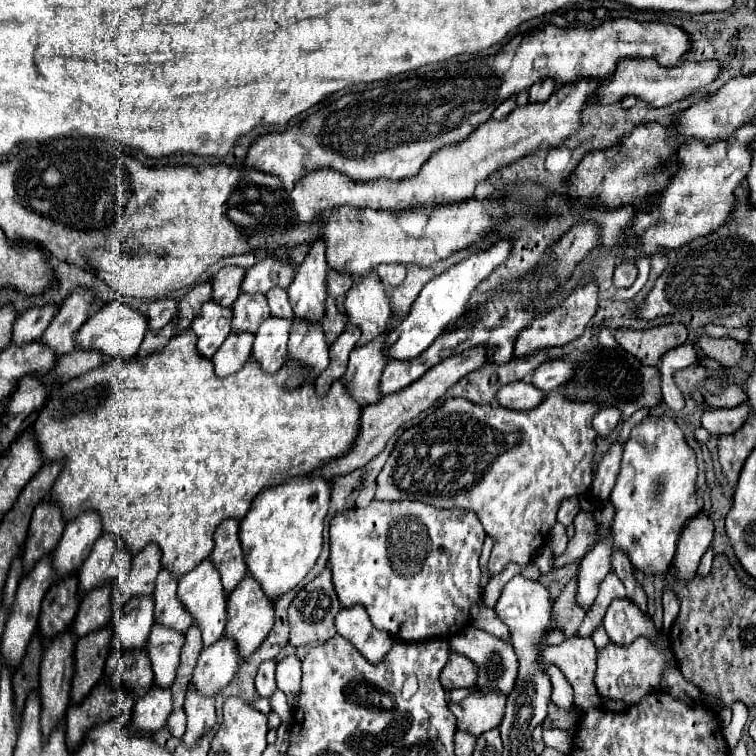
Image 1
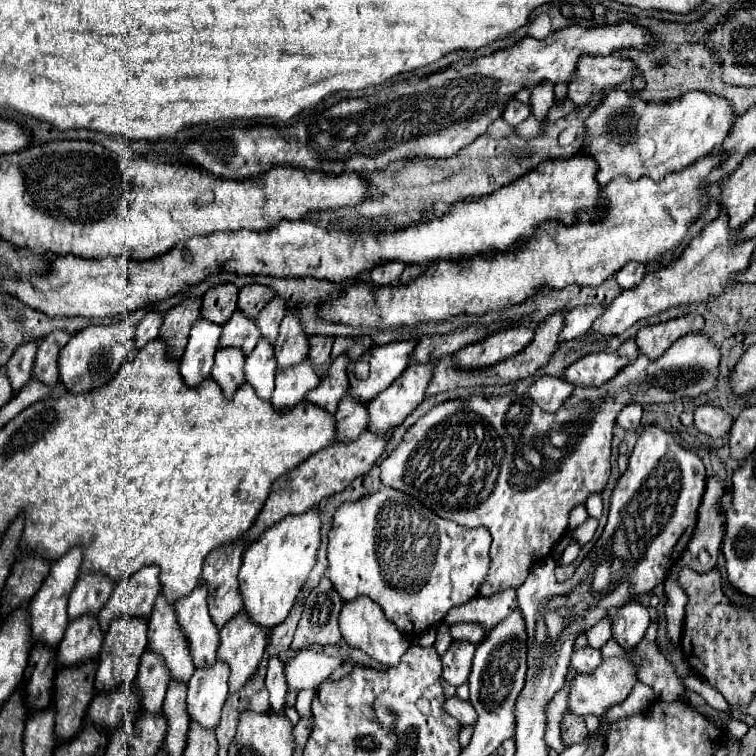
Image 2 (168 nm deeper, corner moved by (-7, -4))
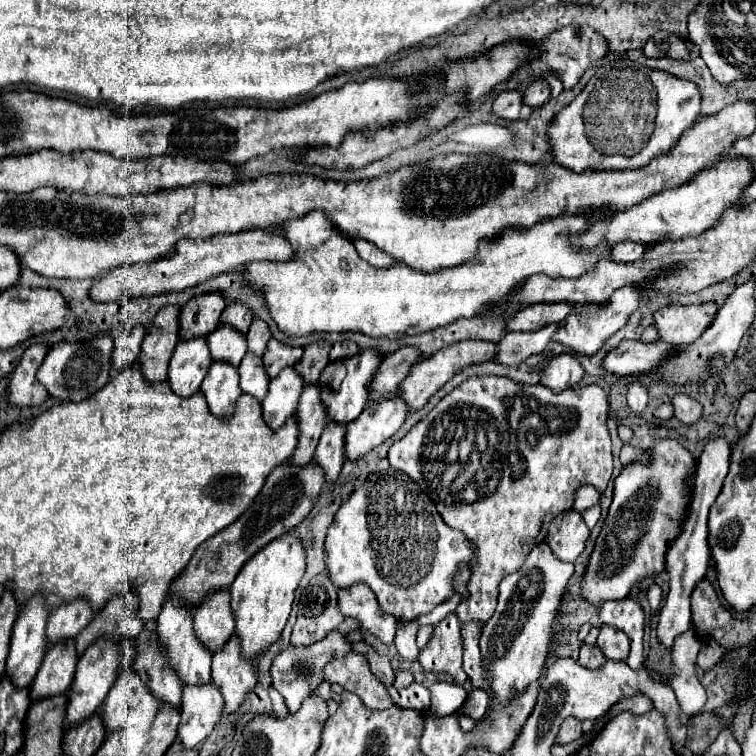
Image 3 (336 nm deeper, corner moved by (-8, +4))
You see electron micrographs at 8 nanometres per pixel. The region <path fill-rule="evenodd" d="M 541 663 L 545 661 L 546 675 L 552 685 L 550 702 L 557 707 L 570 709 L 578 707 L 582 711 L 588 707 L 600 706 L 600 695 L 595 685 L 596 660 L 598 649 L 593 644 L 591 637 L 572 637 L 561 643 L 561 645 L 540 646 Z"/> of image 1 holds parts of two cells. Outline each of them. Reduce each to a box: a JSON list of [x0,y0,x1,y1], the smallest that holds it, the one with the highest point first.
[[540,637,600,711],[545,665,574,709]]

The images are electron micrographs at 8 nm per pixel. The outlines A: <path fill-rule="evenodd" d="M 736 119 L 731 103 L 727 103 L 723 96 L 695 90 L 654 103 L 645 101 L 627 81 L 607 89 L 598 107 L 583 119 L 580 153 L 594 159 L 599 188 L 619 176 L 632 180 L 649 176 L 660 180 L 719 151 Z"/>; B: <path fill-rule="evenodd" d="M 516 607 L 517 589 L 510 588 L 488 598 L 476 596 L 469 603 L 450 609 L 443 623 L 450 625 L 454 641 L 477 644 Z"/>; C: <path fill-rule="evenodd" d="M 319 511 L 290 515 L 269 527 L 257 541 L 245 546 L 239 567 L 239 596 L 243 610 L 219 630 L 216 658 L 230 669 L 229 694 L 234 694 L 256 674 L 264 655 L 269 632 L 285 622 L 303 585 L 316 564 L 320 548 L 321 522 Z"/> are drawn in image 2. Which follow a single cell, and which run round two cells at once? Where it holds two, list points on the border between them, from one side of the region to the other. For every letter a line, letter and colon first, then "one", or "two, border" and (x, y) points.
A: one
B: two, border (450, 625), (455, 622), (473, 621), (482, 628), (485, 634)
C: two, border (243, 609), (249, 620), (267, 633)

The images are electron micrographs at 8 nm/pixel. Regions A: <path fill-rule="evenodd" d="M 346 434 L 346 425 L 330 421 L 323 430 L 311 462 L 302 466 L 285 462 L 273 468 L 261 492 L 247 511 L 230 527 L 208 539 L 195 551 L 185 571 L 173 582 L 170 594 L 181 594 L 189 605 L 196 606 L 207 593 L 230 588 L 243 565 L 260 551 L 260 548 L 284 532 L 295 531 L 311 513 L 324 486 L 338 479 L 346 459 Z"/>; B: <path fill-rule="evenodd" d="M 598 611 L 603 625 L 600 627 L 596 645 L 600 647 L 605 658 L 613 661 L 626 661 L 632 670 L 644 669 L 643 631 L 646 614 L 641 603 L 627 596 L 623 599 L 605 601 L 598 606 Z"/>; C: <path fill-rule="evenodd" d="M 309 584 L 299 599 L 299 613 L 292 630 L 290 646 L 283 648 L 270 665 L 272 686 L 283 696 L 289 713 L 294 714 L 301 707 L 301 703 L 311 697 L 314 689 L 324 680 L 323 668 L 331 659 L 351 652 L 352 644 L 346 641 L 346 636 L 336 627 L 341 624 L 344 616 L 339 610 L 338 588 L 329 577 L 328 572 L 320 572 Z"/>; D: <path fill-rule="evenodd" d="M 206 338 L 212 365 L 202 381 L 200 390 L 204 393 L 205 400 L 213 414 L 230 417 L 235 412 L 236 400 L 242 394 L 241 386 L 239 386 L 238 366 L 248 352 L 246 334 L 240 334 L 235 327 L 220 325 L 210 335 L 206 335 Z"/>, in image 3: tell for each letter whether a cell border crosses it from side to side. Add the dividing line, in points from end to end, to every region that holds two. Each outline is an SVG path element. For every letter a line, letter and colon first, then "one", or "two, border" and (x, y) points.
A: two, border (313, 458), (324, 472), (326, 485)
B: two, border (603, 625), (614, 626), (627, 636), (629, 652), (626, 660)
C: two, border (335, 630), (331, 630), (322, 638), (310, 644), (290, 646)
D: two, border (212, 362), (228, 361), (237, 366)

